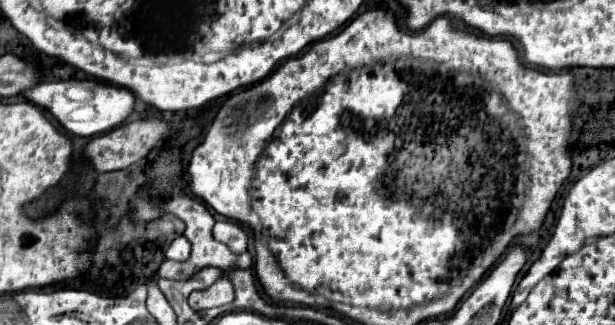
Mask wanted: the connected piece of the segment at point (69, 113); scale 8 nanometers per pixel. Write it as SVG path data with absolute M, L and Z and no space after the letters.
M67 80L67 82L41 82L35 88L23 90L21 96L45 110L49 110L59 124L75 136L95 136L95 134L105 134L117 126L131 114L135 96L127 92L125 88L117 88L111 84L103 82L93 82L93 80Z

